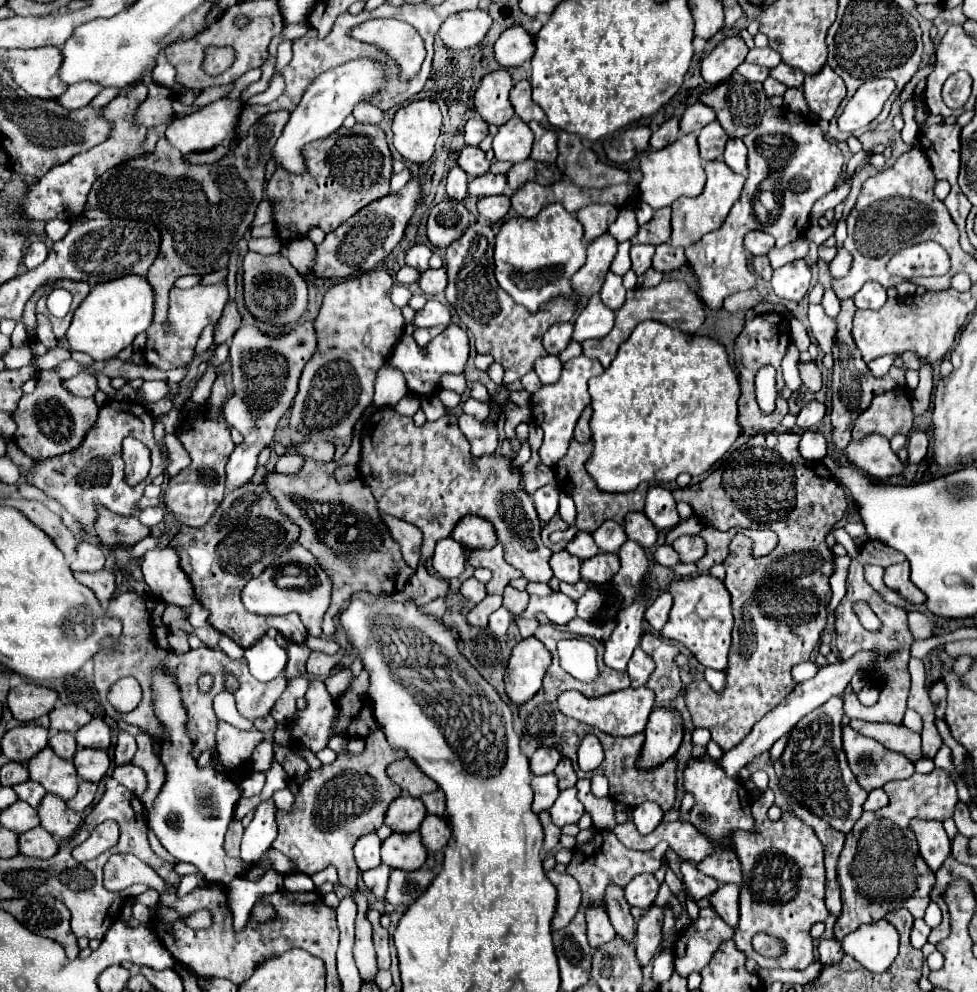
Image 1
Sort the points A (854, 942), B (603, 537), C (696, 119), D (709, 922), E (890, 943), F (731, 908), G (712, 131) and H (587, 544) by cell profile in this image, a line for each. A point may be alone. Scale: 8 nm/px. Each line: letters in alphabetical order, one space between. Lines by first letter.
A E
B
C
D
F
G
H

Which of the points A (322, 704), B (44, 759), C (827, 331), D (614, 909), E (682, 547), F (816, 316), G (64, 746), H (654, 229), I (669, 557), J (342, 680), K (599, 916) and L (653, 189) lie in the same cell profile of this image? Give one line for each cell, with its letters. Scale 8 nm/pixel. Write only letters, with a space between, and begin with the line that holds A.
A
B
C F
D
E
G
H
I
J
K
L

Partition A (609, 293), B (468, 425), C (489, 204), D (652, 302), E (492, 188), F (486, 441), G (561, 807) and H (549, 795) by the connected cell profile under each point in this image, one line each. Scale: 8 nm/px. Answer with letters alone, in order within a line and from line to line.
A
B F
C
D
E
G
H

